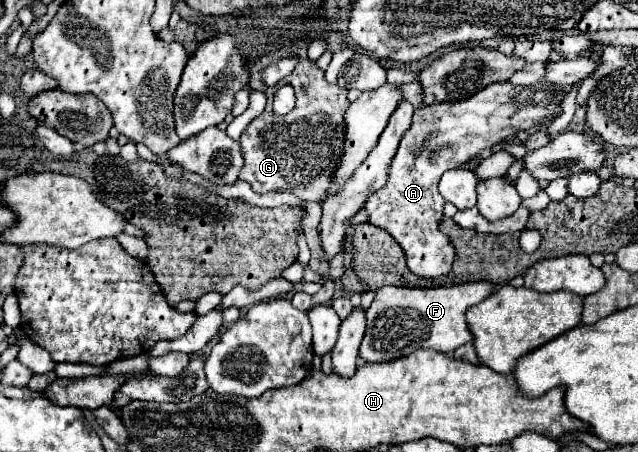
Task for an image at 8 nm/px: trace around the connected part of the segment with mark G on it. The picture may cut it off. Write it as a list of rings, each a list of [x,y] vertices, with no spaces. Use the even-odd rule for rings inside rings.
[[[300,39],[292,45],[284,45],[272,55],[258,59],[250,67],[250,87],[264,87],[260,81],[260,71],[268,63],[292,53],[300,57],[300,63],[288,77],[274,87],[266,87],[268,105],[264,113],[260,113],[260,117],[256,117],[240,135],[240,145],[246,159],[240,179],[250,183],[256,193],[284,191],[294,193],[304,201],[322,201],[332,185],[332,173],[336,171],[336,161],[340,161],[340,149],[344,147],[344,111],[348,109],[350,101],[346,99],[348,91],[340,89],[338,85],[330,85],[324,79],[324,71],[308,59],[308,43],[308,39]],[[284,83],[292,85],[296,93],[296,107],[288,113],[288,119],[278,117],[272,111],[272,97]]]

